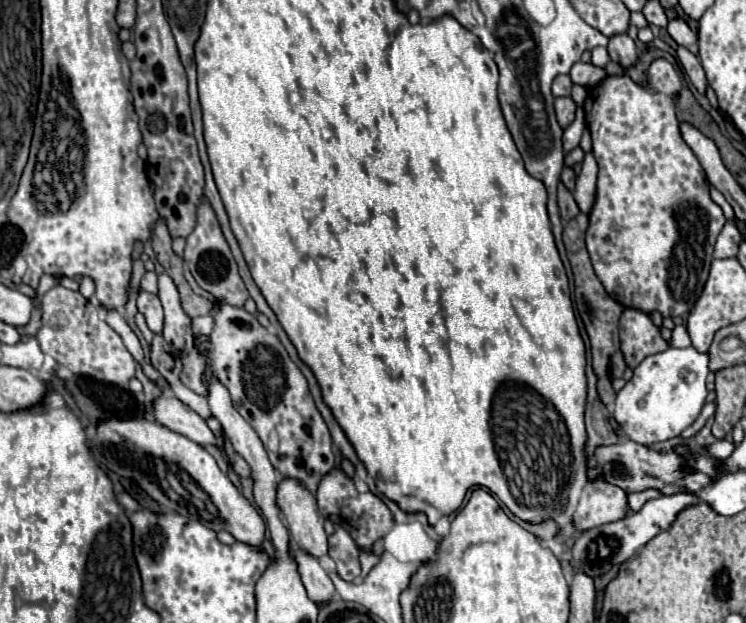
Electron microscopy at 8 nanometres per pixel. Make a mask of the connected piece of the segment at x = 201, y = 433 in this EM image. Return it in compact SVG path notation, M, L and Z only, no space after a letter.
M166 392L166 396L162 396L154 402L154 418L162 426L190 438L192 442L196 442L200 446L216 444L216 436L208 428L206 420L200 418L192 408L188 408L184 402L180 402L170 392Z

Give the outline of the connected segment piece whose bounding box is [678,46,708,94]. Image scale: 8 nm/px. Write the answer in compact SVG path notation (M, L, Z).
M678 46L678 58L680 58L680 62L682 62L682 66L684 66L690 82L696 86L696 90L698 90L700 94L706 94L708 82L706 82L706 74L704 74L704 68L702 68L698 56L694 56L694 54L692 54L688 48L684 48L684 46Z

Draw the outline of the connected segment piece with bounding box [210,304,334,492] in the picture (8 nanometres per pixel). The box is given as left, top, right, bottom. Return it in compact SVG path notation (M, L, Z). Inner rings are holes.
M220 304L212 308L212 316L216 318L216 326L210 334L214 344L210 366L214 374L230 390L242 418L256 430L278 474L294 476L314 492L318 480L334 468L334 452L330 432L310 396L306 378L290 360L282 342L268 334L244 308Z

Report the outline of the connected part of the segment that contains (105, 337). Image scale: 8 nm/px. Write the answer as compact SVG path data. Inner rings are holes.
M56 286L40 296L42 302L42 326L38 330L40 348L50 354L60 366L72 374L90 376L104 384L128 384L136 374L136 362L126 350L122 338L104 322L100 310L90 304L80 292Z

